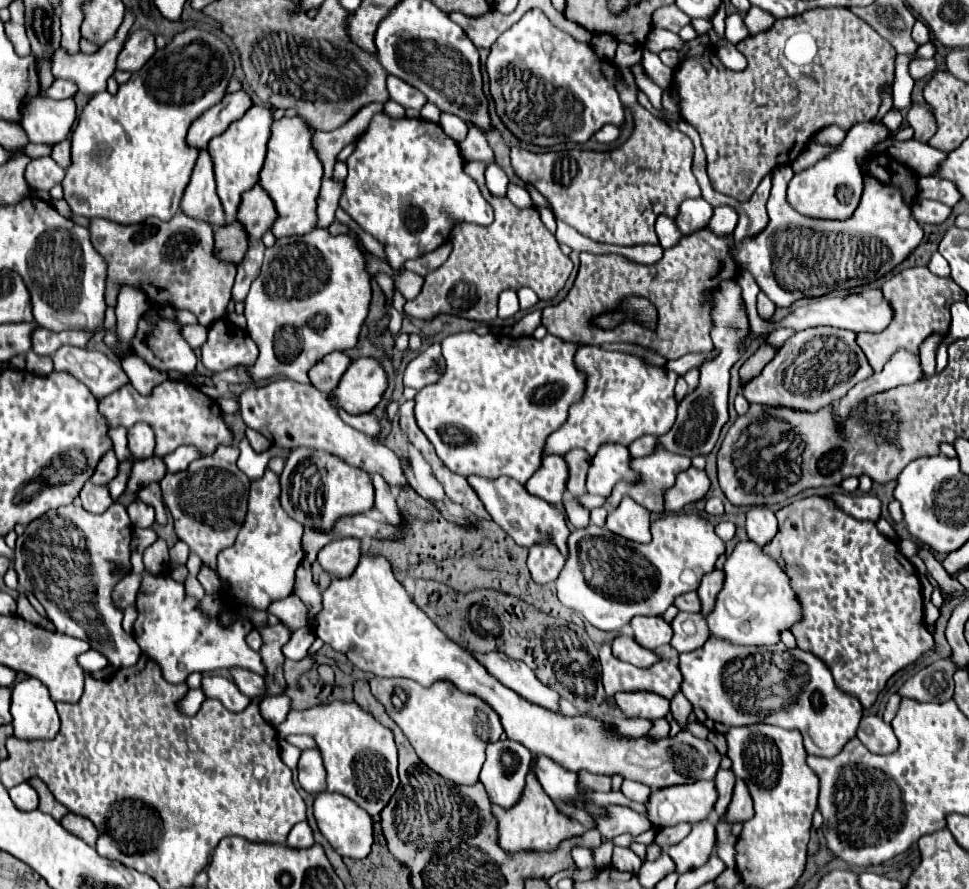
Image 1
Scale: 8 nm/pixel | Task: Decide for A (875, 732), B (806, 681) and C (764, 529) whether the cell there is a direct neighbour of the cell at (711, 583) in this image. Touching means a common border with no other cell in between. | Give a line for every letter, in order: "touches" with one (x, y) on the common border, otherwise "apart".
A: apart
B: apart
C: apart

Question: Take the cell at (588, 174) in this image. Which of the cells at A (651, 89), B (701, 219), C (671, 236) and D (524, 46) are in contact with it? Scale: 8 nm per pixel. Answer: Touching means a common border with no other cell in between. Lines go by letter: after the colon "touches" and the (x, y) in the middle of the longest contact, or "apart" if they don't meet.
A: touches (633, 78)
B: touches (682, 202)
C: touches (655, 221)
D: touches (618, 92)

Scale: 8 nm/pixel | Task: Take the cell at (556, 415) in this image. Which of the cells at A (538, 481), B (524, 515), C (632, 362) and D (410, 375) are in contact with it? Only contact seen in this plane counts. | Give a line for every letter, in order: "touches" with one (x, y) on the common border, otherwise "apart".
A: touches (535, 471)
B: touches (496, 477)
C: touches (573, 401)
D: touches (440, 376)

